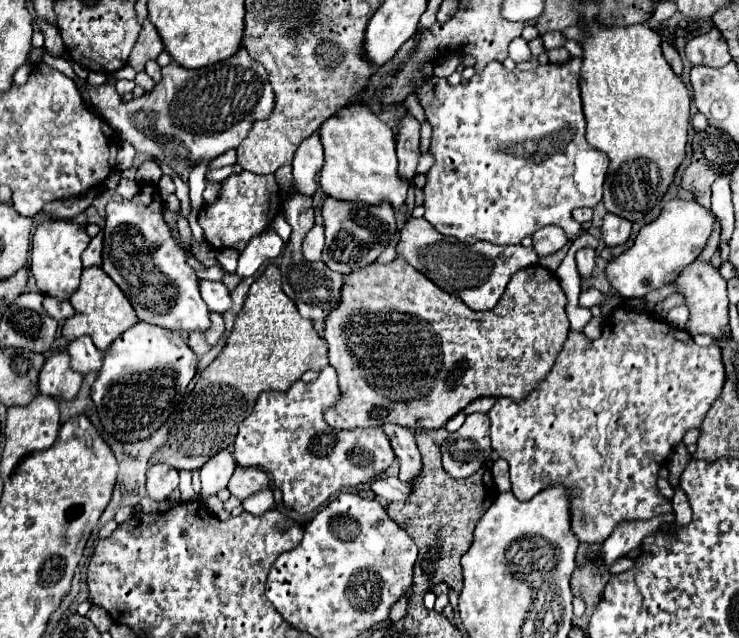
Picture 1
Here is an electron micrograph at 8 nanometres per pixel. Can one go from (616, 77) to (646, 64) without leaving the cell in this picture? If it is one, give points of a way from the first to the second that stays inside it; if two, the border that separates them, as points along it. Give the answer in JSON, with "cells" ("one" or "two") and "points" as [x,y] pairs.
{"cells":"one","points":[[627,70],[636,64]]}

